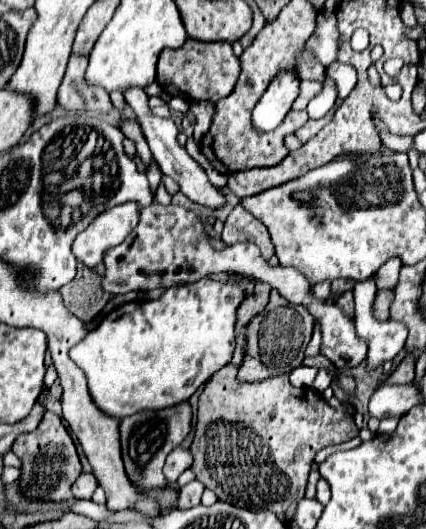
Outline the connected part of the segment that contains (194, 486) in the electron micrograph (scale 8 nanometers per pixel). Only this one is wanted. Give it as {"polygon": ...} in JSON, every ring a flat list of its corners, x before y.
{"polygon":[[194,480,194,482,188,482,182,490,180,490,180,496,178,496,178,508,180,510,186,510,186,508,194,508,200,504,200,498,202,498,202,492,204,492,204,486]]}

